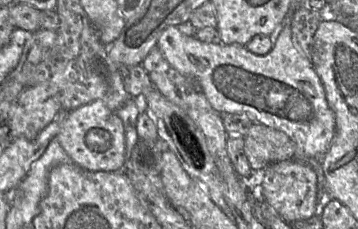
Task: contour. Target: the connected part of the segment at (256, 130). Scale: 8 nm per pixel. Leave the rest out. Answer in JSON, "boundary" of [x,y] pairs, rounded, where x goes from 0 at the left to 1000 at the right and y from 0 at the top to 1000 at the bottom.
{"boundary":[[[709,533],[682,594],[682,664],[707,742],[824,686],[827,629],[793,576]]]}

